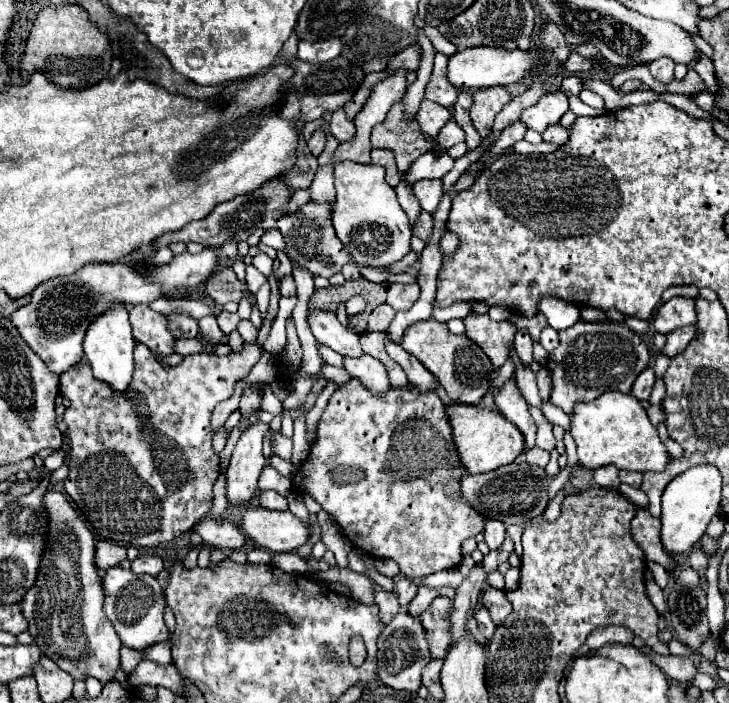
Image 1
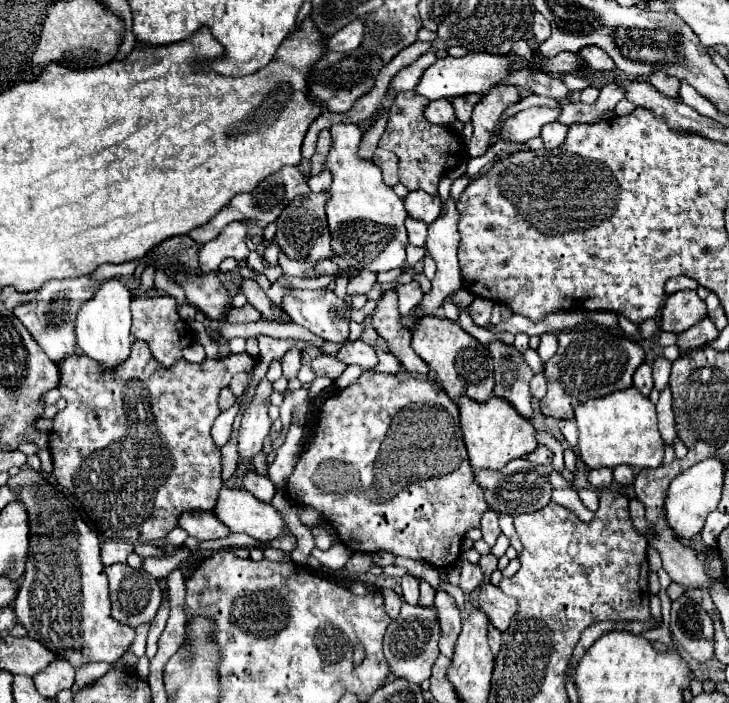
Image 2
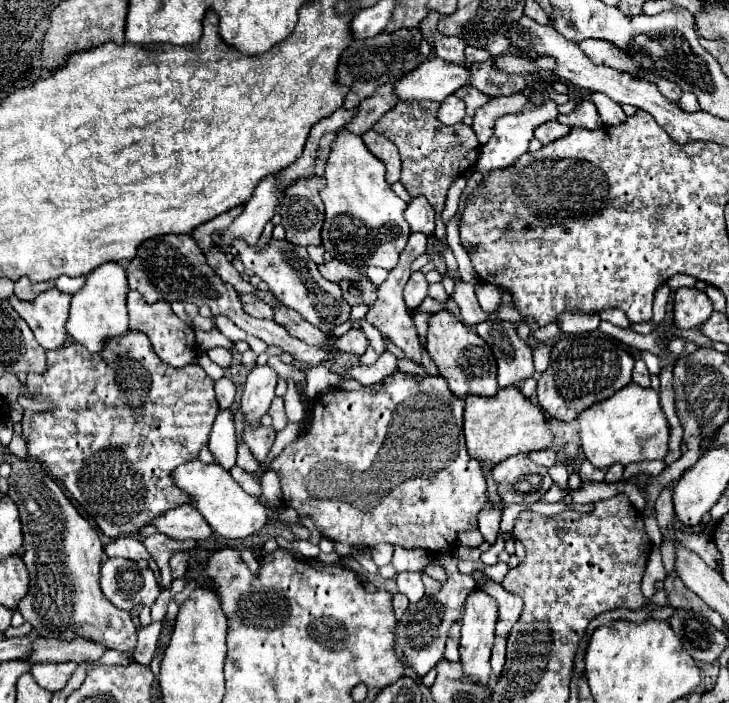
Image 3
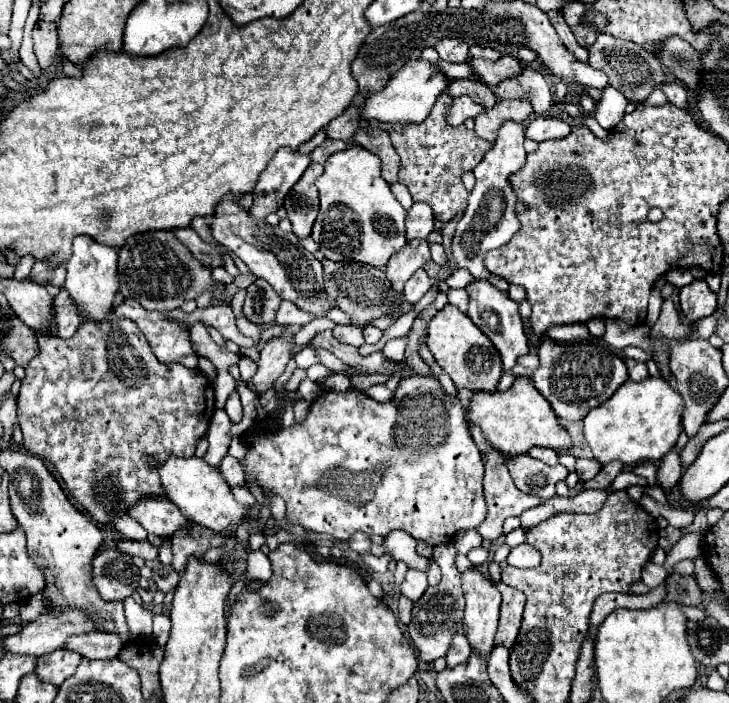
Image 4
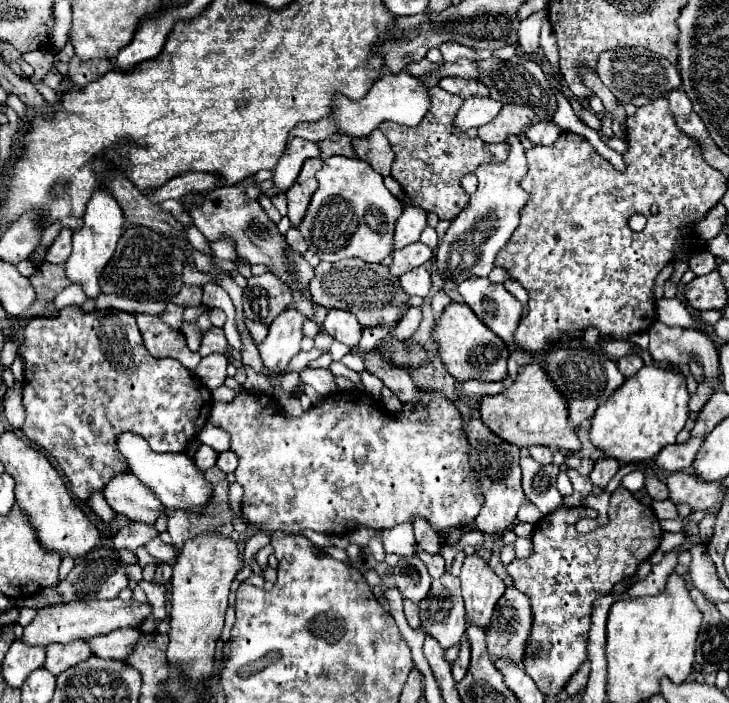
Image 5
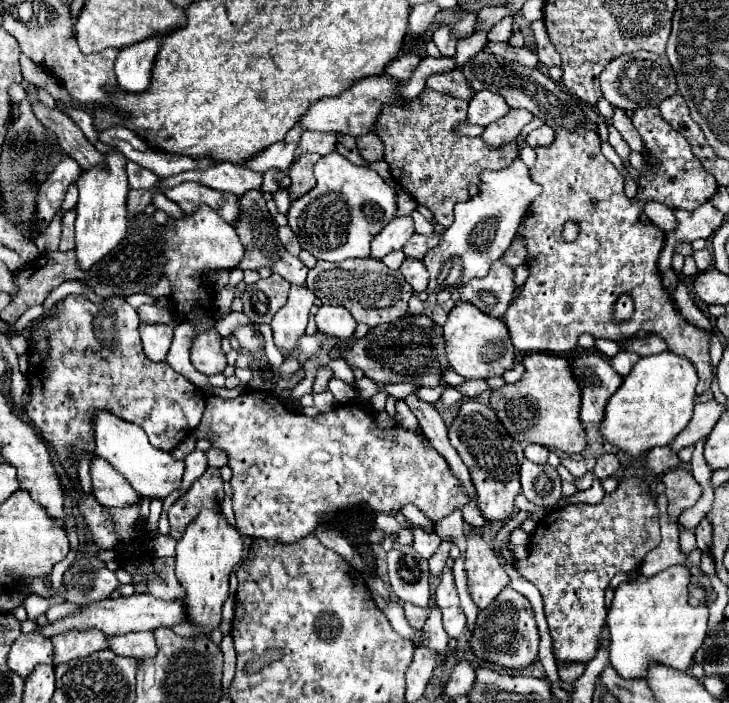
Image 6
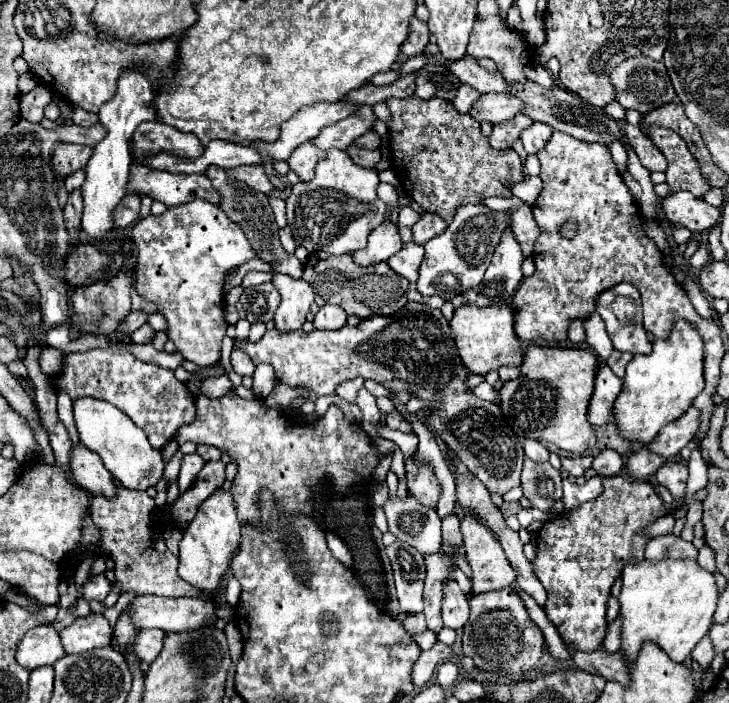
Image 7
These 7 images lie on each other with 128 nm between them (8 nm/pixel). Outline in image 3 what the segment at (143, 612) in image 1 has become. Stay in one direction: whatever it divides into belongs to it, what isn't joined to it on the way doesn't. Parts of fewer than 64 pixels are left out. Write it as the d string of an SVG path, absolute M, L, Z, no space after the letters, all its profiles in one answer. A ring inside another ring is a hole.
M108 558L100 568L100 588L104 596L122 610L134 606L152 606L160 594L152 570L140 570L136 562L124 558Z

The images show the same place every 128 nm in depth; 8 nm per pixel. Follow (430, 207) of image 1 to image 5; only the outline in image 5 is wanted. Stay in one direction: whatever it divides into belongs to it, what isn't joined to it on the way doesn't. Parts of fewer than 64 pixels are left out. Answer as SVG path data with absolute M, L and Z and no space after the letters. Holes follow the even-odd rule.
M406 206L402 216L396 222L394 232L394 250L400 250L420 238L420 232L426 228L426 210L418 206Z

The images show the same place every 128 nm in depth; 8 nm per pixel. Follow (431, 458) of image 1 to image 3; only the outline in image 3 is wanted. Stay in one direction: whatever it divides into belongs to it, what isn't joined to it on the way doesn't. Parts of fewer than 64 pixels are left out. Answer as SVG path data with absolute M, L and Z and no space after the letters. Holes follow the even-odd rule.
M394 372L392 376L384 378L384 390L382 392L370 392L368 388L356 390L356 392L346 392L346 390L330 390L318 396L312 411L312 424L310 428L300 434L290 446L286 446L272 462L270 470L280 476L282 484L282 502L284 506L294 508L300 516L310 518L318 532L332 542L348 542L354 548L372 548L380 542L390 542L402 548L424 548L428 552L448 552L456 548L456 536L464 530L474 530L478 528L478 514L488 500L486 496L486 478L482 472L482 464L476 462L466 448L464 434L462 434L462 414L464 414L464 402L456 398L446 380L442 376L412 376L412 374L402 374Z

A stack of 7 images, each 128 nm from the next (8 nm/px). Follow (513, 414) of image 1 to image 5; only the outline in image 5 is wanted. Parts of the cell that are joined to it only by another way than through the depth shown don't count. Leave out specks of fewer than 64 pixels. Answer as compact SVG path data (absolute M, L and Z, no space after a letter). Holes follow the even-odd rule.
M472 276L460 282L458 292L472 312L512 350L512 336L522 316L522 304L504 288L504 284L494 284L488 278Z

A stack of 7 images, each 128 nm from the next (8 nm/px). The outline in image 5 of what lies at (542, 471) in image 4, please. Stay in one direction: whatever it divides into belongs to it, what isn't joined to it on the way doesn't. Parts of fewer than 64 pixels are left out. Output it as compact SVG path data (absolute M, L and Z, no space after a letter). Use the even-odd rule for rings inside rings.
M522 456L522 488L526 498L540 508L546 516L562 506L562 496L556 488L556 474L558 466L554 464L540 464L530 456Z

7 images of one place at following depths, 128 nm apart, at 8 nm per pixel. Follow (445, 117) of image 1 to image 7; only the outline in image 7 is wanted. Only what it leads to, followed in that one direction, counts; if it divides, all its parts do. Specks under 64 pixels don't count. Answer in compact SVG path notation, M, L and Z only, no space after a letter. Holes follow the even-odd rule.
M486 94L482 96L474 108L470 110L470 116L484 122L492 122L492 124L498 124L498 122L506 122L510 120L512 116L524 112L524 100L520 100L518 96L512 96L512 94Z

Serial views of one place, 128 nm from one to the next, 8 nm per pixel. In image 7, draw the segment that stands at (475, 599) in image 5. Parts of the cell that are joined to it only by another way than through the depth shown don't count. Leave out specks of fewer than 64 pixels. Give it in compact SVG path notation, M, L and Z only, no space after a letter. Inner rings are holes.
M468 512L462 518L462 536L464 536L464 550L466 550L466 560L472 568L472 584L474 584L474 594L484 594L490 590L502 590L506 586L512 586L516 582L516 572L512 570L502 544L498 542L498 538L492 534L492 530L484 524L480 524L482 520L474 514Z

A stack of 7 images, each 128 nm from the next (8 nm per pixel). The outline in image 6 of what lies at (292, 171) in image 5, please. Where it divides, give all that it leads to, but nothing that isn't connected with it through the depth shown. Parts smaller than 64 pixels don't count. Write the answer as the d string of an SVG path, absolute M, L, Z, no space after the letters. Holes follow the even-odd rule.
M304 132L300 142L298 142L296 156L304 154L304 152L318 152L320 156L330 154L330 152L334 152L338 138L340 136L330 134L330 132L324 132L324 134L322 132Z

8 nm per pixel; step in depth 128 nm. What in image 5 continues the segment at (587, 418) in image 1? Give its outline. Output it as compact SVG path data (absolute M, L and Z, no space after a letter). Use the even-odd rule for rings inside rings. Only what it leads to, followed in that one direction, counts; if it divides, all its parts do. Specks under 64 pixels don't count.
M656 364L640 368L634 376L626 378L624 384L596 410L592 418L592 428L590 428L590 440L594 446L602 448L606 456L616 458L620 462L642 462L656 458L656 454L668 446L676 444L676 436L684 430L686 420L688 420L688 388L686 388L686 376L672 370L672 368L662 368Z

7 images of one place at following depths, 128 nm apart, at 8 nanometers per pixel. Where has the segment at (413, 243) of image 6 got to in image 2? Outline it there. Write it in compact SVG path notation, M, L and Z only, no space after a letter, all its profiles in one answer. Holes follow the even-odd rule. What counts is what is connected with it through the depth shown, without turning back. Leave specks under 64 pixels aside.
M408 218L406 220L406 230L408 230L408 240L412 246L424 246L426 242L426 224L424 222L418 222L418 220L412 220ZM396 288L384 292L376 302L376 308L372 312L372 328L388 342L390 352L404 364L408 372L428 374L428 364L424 364L424 360L420 360L420 356L416 356L416 352L410 346L412 332L402 324Z

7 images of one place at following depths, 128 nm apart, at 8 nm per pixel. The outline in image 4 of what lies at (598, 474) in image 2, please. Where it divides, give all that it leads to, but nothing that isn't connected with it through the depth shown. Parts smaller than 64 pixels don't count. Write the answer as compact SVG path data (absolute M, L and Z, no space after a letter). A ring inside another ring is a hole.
M578 460L576 462L576 474L580 476L580 480L592 480L600 468L602 468L602 464L596 460Z

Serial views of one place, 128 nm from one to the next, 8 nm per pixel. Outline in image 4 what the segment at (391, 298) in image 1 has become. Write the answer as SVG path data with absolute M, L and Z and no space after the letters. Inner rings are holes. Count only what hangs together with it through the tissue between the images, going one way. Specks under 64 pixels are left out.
M420 268L420 270L416 270L416 272L412 274L412 278L406 282L406 286L404 286L404 300L410 302L410 304L416 304L430 288L432 288L430 278L428 278L426 270Z

